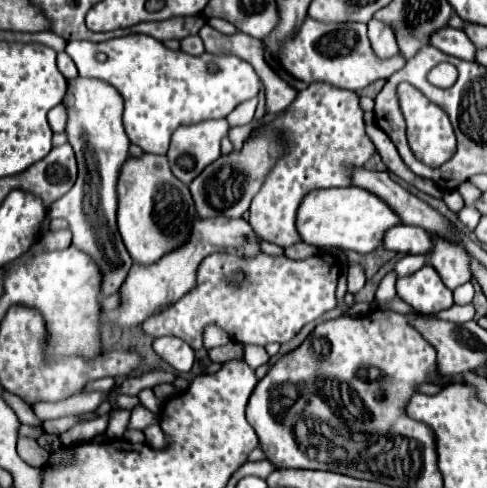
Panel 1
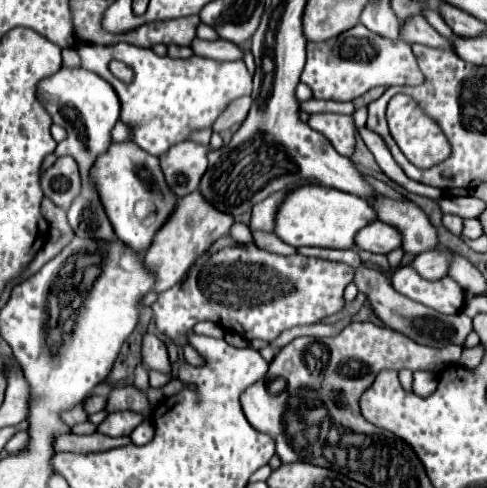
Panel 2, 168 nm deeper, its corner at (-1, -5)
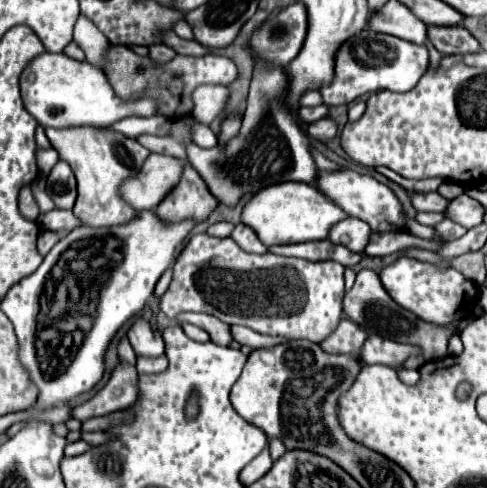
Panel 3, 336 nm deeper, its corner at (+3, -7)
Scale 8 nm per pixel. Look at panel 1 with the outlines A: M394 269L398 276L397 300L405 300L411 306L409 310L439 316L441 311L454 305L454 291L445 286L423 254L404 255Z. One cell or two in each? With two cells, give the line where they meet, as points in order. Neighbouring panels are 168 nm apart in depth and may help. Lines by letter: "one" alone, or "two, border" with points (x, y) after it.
A: two, border (428, 263), (425, 263), (417, 271), (398, 277)

